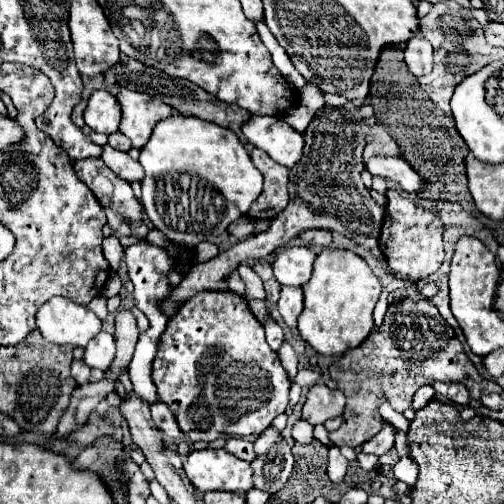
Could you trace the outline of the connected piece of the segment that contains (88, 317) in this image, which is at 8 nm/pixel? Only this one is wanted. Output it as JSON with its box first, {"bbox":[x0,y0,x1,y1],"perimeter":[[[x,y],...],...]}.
{"bbox":[37,298,101,348],"perimeter":[[[53,298],[39,308],[37,328],[47,342],[85,348],[101,332],[101,320],[85,306],[67,298]]]}

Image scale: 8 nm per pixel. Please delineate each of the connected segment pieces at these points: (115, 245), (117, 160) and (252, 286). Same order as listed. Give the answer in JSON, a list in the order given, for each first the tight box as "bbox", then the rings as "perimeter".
[{"bbox":[103,236,125,272],"perimeter":[[[109,236],[103,240],[103,256],[109,262],[109,268],[113,272],[119,270],[119,262],[123,258],[123,252],[125,252],[125,248],[121,246],[121,242],[115,236]]]},{"bbox":[101,144,143,182],"perimeter":[[[107,144],[103,146],[101,152],[103,162],[123,180],[127,182],[135,182],[135,180],[143,180],[143,168],[137,160],[133,160],[127,152],[117,152],[115,148],[109,148]]]},{"bbox":[239,264,265,298],"perimeter":[[[241,264],[241,266],[239,266],[239,276],[241,276],[241,280],[245,282],[245,286],[247,286],[247,294],[249,294],[251,298],[265,298],[261,278],[253,272],[251,266]]]}]

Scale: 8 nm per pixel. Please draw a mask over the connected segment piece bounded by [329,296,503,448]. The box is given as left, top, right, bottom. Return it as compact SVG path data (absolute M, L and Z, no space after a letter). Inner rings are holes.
M413 296L393 304L387 310L385 322L377 334L371 334L359 348L345 352L331 364L331 378L347 398L343 414L345 420L339 430L329 432L331 442L351 448L361 446L381 430L383 420L379 404L383 398L389 398L391 406L403 412L412 407L415 392L423 384L431 384L435 380L465 384L473 400L479 400L485 394L501 394L503 390L493 380L487 380L477 372L469 356L461 352L461 342L453 334L453 328L441 318L431 300ZM337 366L341 370L345 368L345 372L337 372Z

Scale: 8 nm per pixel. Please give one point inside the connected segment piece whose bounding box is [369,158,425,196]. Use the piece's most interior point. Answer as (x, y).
(397, 169)

